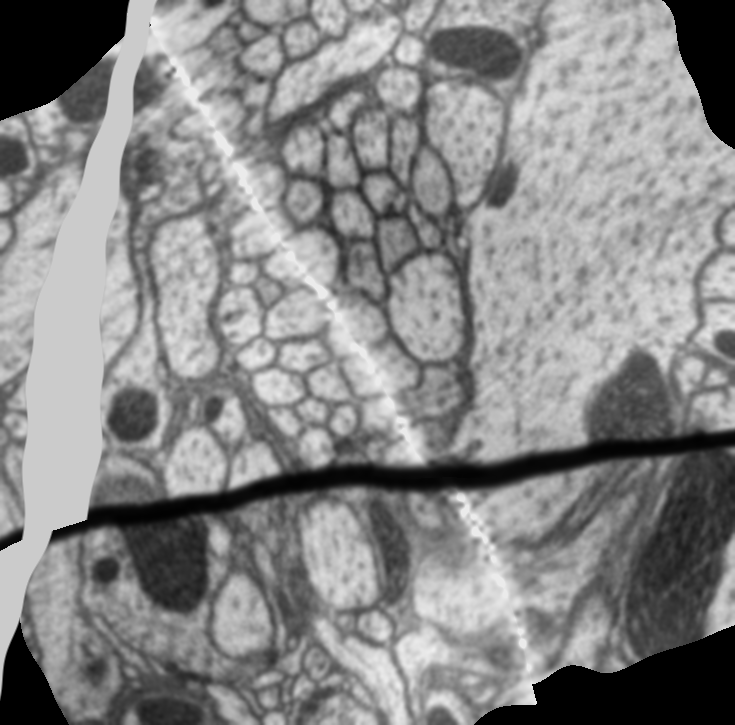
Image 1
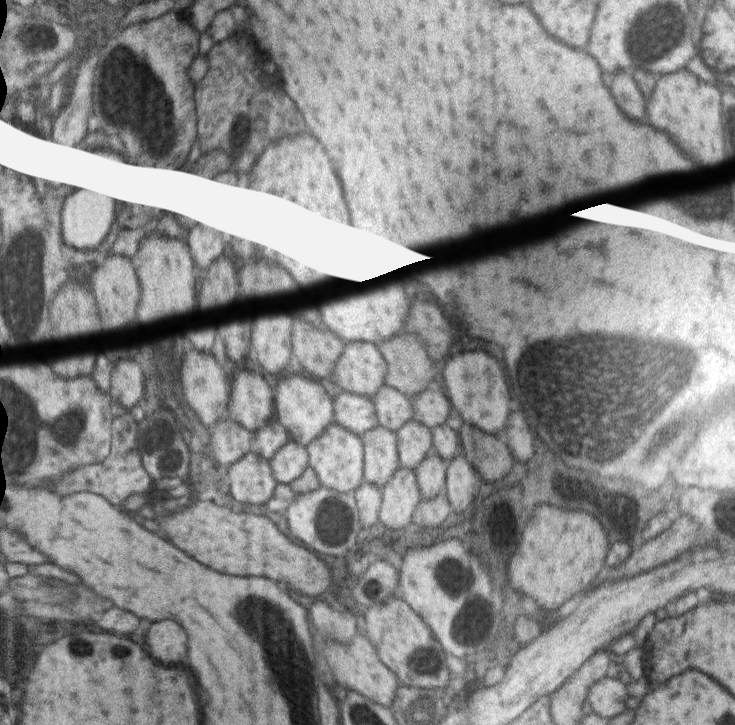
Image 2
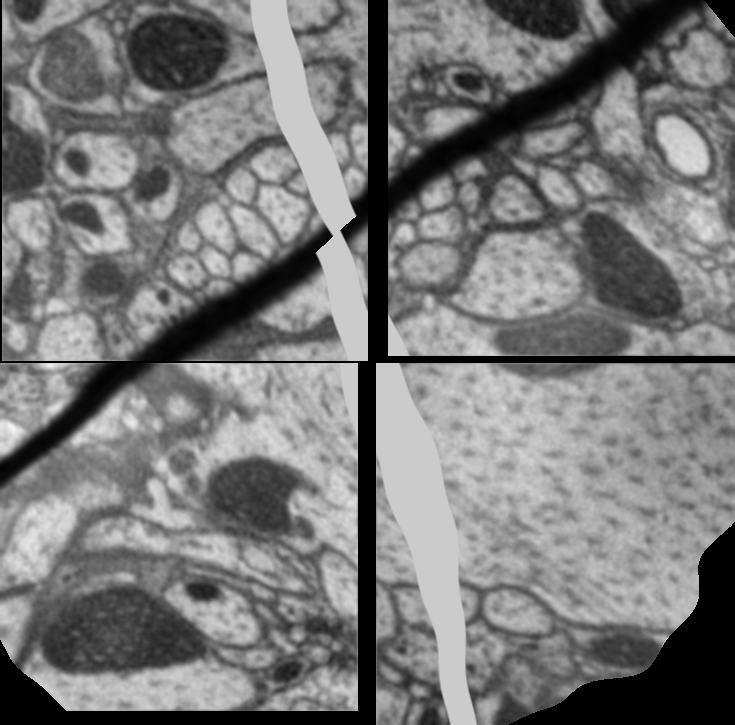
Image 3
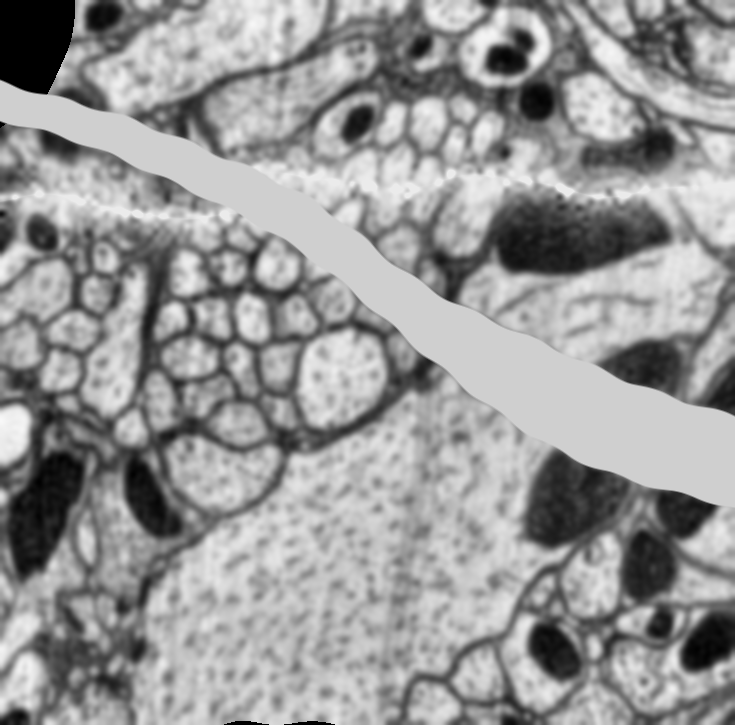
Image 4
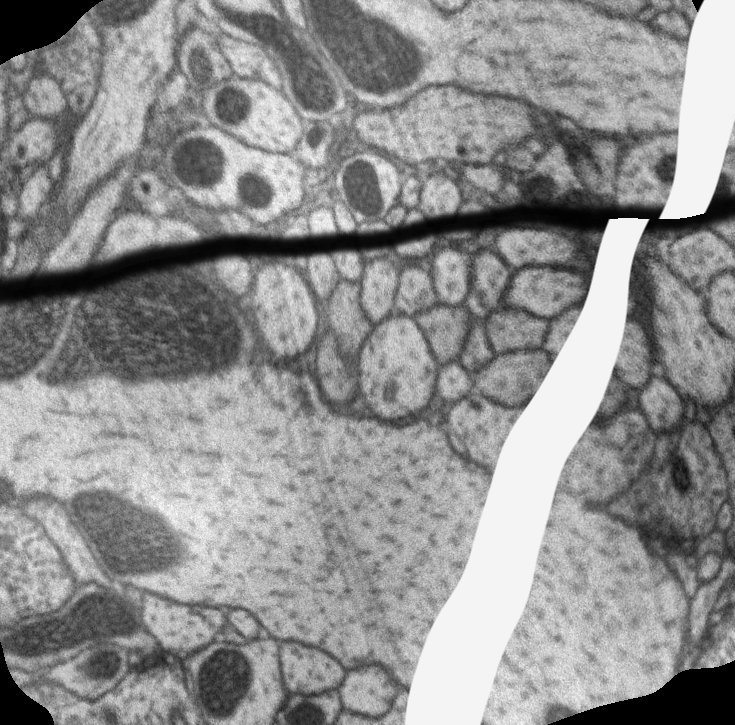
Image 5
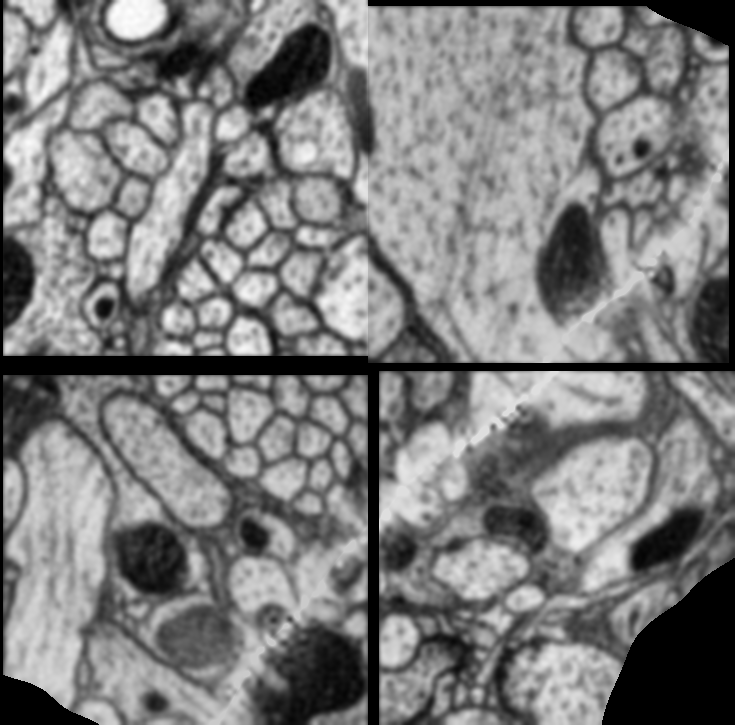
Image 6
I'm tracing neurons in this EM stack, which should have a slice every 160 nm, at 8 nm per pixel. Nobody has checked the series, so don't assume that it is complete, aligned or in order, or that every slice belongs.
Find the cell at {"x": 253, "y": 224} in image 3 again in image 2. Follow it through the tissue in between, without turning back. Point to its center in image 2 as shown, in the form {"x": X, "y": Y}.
{"x": 381, "y": 462}

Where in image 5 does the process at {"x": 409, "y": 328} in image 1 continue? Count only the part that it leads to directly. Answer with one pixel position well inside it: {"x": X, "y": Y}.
{"x": 401, "y": 352}

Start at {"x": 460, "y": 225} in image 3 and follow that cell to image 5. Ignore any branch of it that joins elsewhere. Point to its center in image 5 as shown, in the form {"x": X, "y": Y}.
{"x": 508, "y": 329}

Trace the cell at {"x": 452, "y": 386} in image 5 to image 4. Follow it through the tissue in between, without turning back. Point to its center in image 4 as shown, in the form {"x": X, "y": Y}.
{"x": 283, "y": 415}

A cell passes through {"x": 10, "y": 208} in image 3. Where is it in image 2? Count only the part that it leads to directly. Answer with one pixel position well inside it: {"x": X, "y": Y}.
{"x": 566, "y": 709}

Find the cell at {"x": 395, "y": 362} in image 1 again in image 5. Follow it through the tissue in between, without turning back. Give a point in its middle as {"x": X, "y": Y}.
{"x": 345, "y": 312}

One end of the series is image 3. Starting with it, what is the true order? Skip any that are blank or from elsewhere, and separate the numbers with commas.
3, 6, 1, 4, 2, 5

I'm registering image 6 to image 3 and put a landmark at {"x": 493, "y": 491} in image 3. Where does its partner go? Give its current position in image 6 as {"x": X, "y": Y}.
{"x": 472, "y": 90}

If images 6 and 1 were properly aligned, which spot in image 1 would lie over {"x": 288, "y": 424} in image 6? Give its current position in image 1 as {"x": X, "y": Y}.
{"x": 314, "y": 362}

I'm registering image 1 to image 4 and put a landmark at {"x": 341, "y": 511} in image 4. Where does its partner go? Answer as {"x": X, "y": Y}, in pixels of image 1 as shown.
{"x": 530, "y": 239}

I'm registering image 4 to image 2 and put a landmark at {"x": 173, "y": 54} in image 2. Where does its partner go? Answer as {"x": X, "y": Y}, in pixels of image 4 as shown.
{"x": 67, "y": 580}

